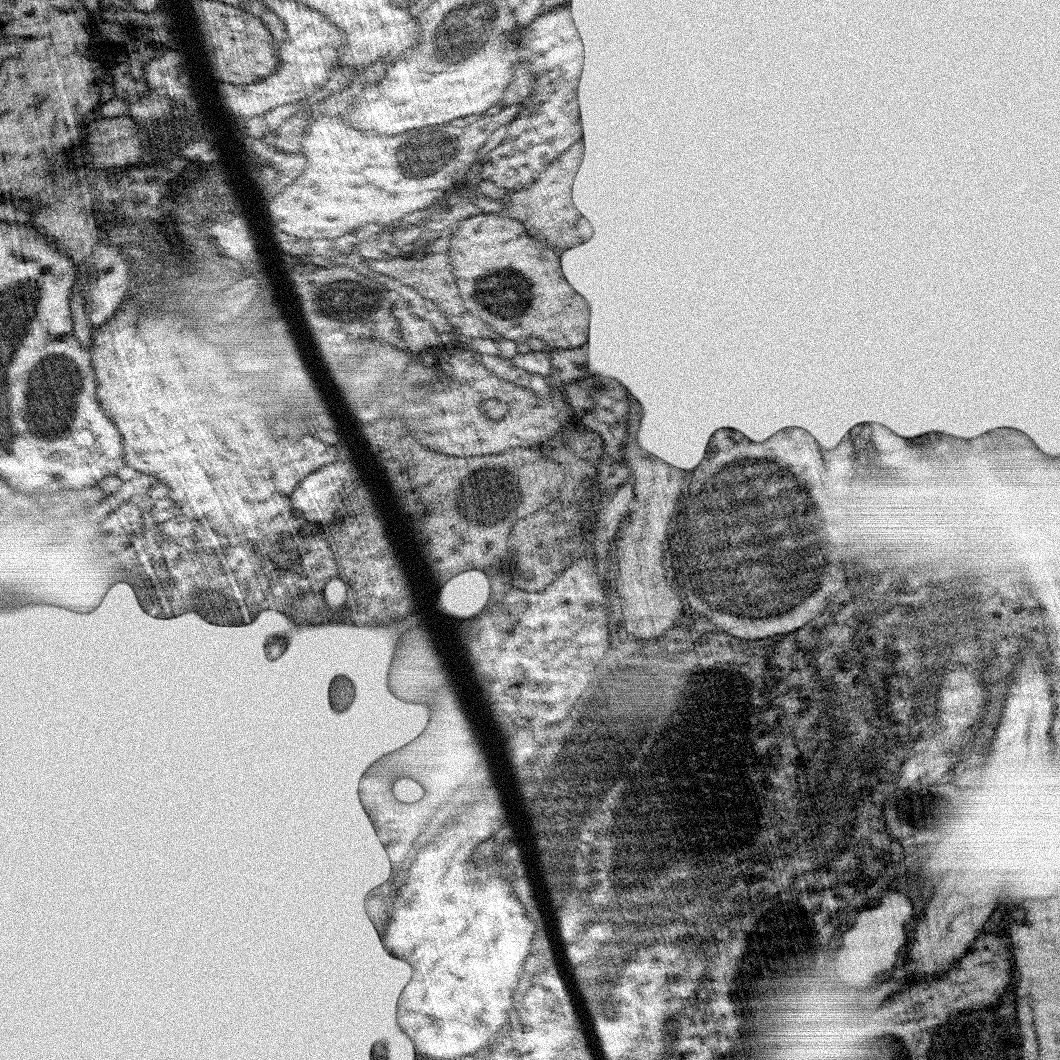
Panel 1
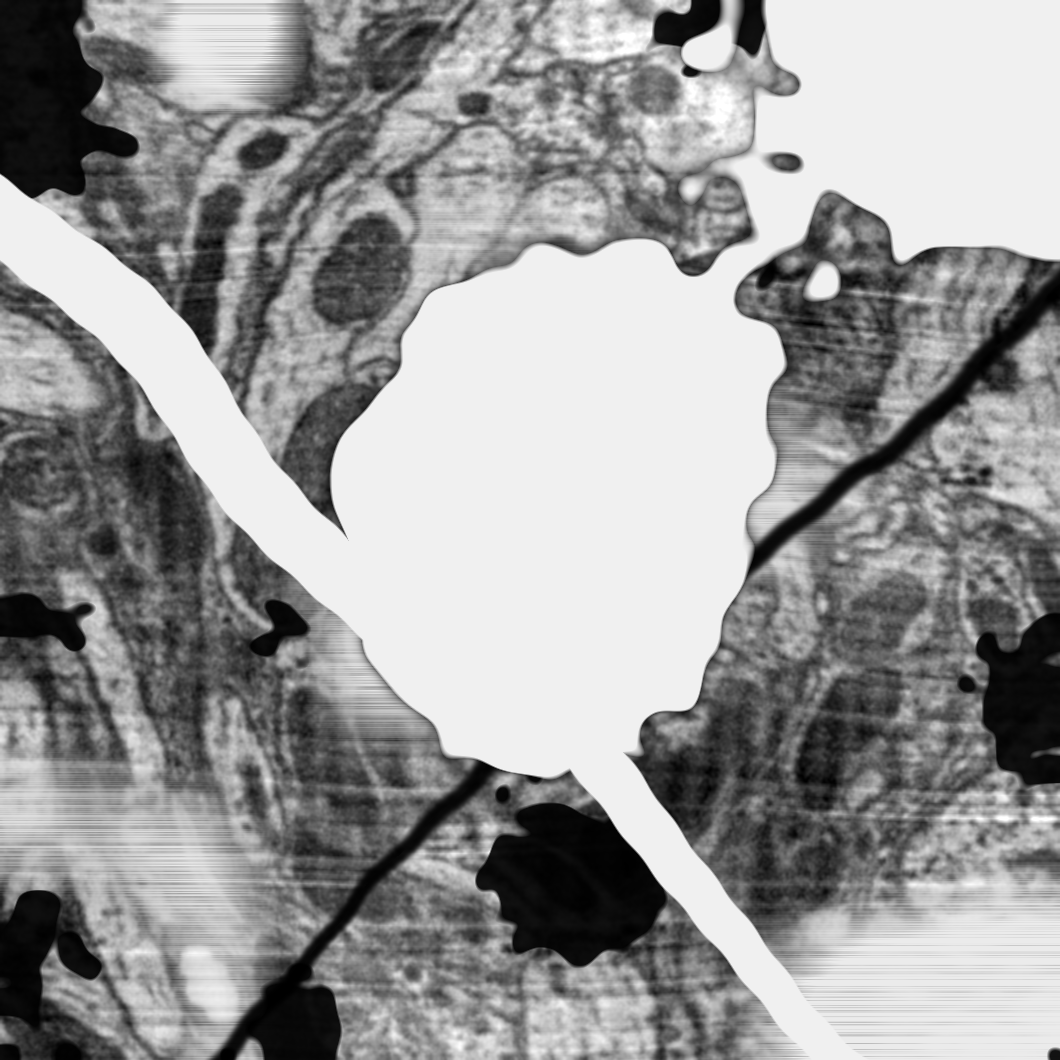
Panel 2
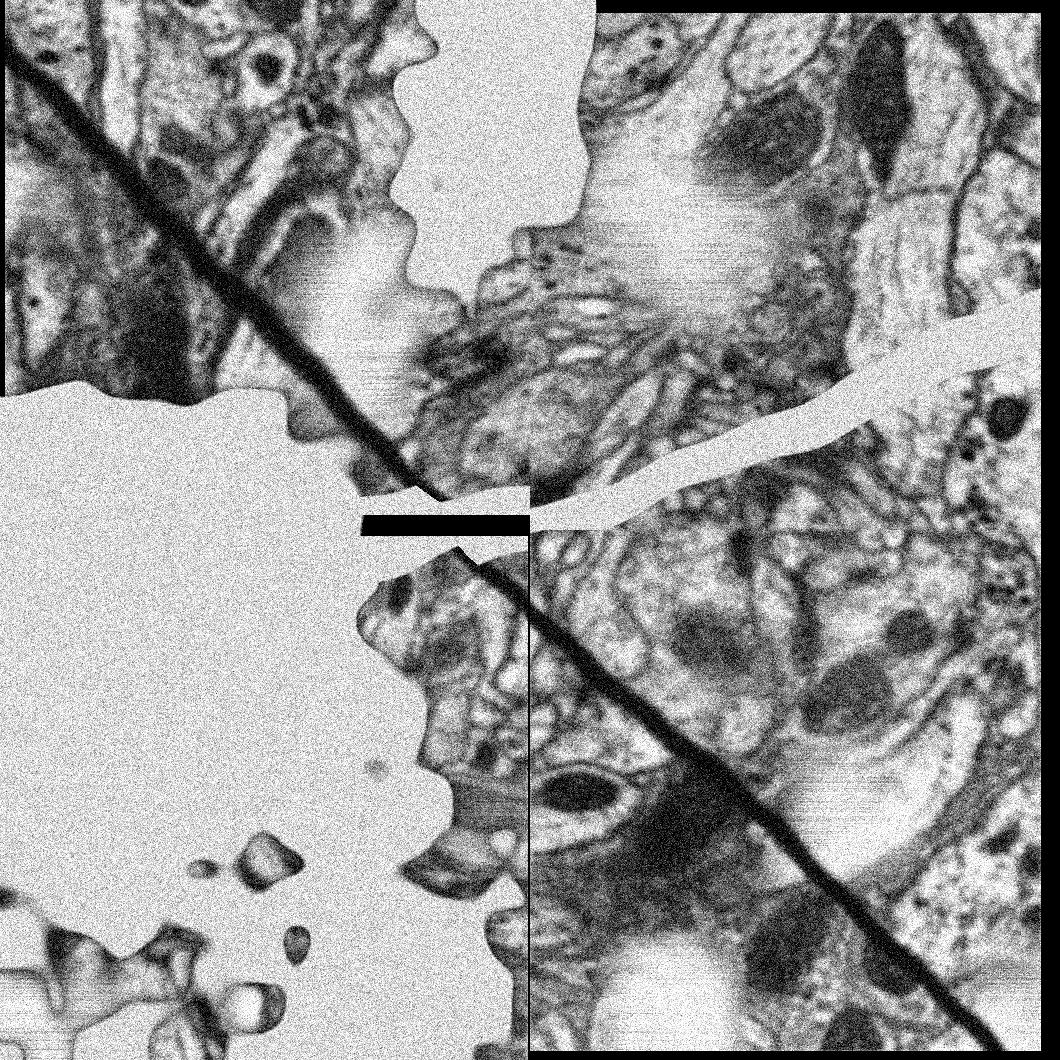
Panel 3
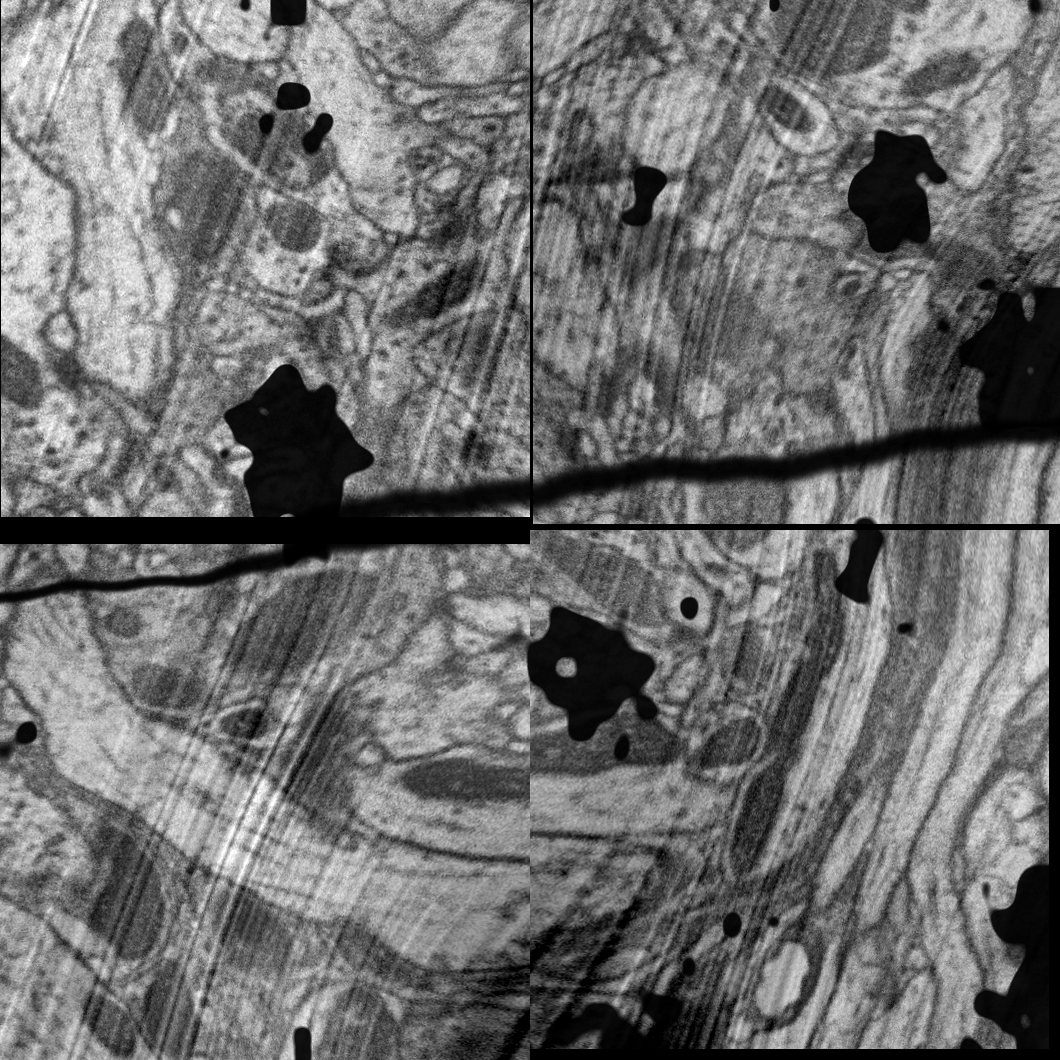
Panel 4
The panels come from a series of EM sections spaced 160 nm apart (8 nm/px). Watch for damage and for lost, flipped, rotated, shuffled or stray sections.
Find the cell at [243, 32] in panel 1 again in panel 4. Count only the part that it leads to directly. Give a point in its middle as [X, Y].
[227, 5]

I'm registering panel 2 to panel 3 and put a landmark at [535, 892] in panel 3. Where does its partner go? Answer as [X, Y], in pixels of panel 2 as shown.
[487, 907]

